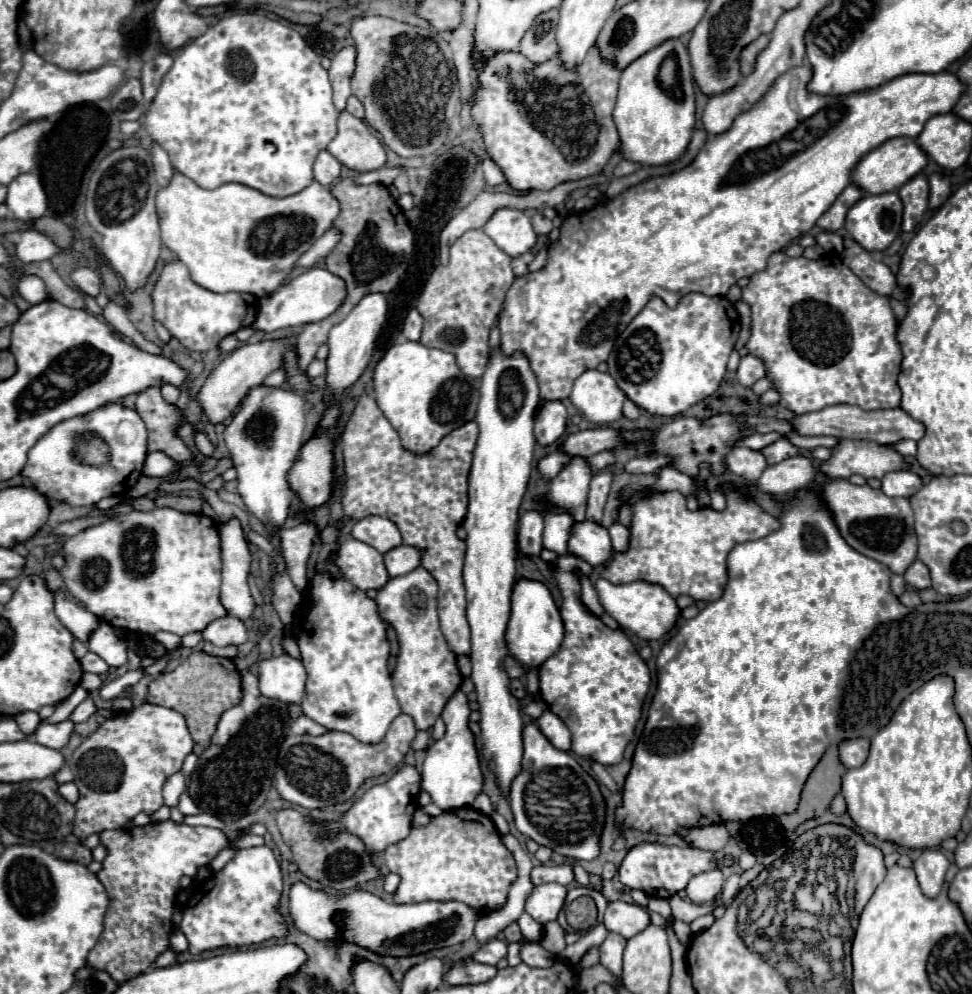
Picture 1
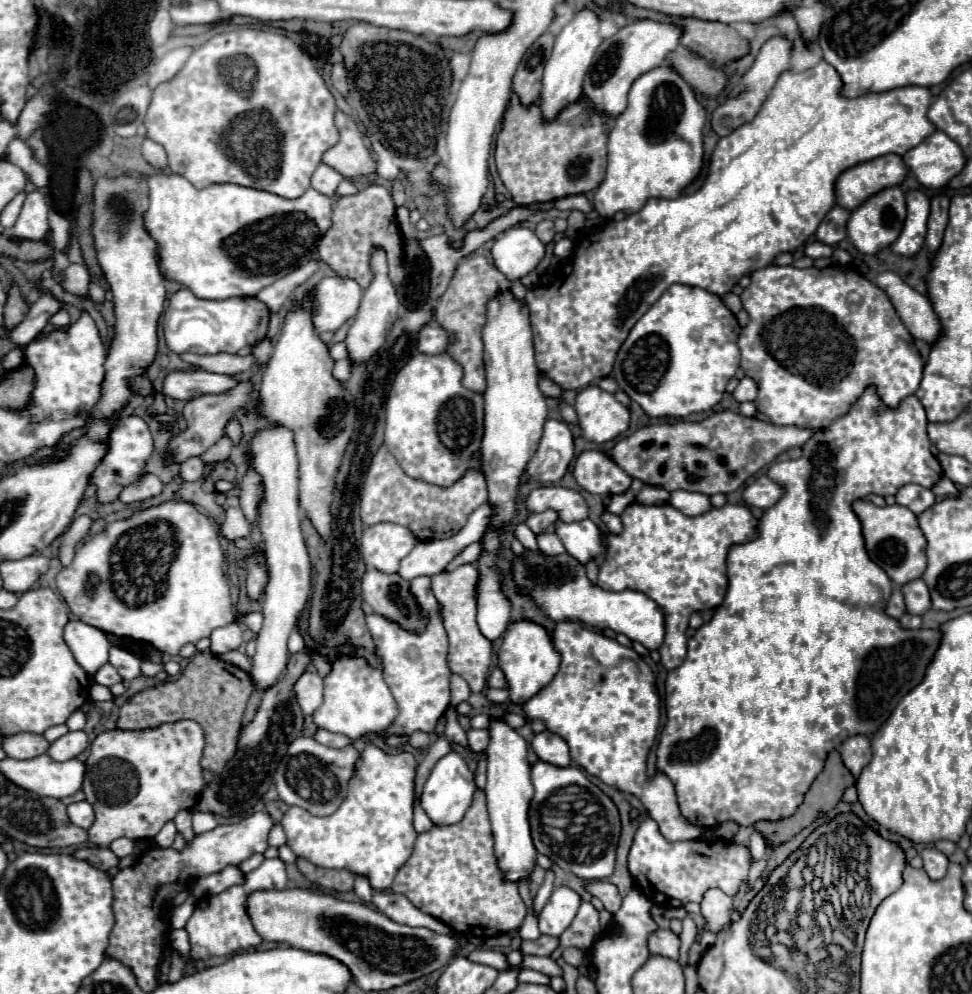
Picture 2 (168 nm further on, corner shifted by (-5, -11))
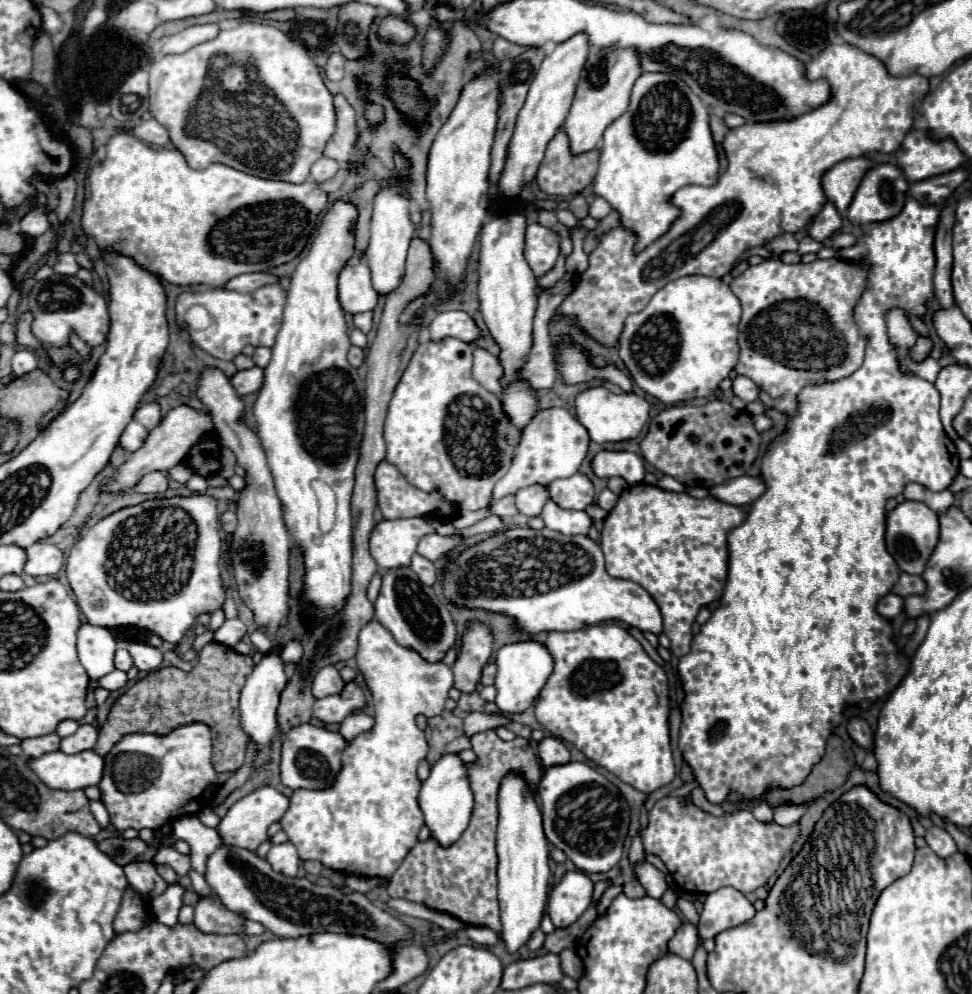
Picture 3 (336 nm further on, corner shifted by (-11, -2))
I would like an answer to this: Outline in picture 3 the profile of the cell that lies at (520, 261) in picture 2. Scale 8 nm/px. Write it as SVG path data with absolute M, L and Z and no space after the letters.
M542 224L526 226L524 258L536 276L546 274L560 254L560 236Z

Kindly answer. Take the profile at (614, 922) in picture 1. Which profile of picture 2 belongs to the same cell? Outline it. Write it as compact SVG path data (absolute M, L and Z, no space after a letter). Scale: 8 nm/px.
M658 929L650 941L648 941L650 953L652 955L662 955L668 959L678 959L678 949L680 949L680 937L674 931L666 931L666 929Z

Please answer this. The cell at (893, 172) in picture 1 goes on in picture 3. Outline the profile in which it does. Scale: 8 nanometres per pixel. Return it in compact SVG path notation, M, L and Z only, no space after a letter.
M860 156L860 158L842 160L824 174L824 178L822 178L824 192L826 192L828 200L832 200L836 204L836 208L842 216L846 216L846 210L852 202L854 192L858 190L864 174L872 166L874 166L874 162L870 158Z

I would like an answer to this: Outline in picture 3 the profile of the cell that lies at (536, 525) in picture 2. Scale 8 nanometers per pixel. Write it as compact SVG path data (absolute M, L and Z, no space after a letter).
M584 474L560 478L548 484L550 498L566 510L586 510L594 500L594 486Z

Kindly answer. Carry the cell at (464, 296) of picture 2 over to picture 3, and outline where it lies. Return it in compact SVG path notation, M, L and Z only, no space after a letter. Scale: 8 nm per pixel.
M474 348L474 368L472 368L472 378L478 380L482 386L486 386L486 390L490 390L492 394L500 394L502 386L500 386L500 376L502 376L502 366L498 362L496 356L492 356L488 350L484 348Z

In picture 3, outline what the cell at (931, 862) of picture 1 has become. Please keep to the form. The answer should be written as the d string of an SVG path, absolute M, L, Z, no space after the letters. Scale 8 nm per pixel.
M932 826L930 830L926 830L926 844L940 856L940 858L948 858L956 852L956 842L952 840L952 836L938 828L938 826Z

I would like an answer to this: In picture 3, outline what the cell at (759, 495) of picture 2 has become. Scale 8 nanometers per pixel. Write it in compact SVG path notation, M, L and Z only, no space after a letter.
M738 476L728 478L726 482L722 482L722 486L712 486L710 492L722 502L744 506L752 504L766 492L766 482L762 476Z

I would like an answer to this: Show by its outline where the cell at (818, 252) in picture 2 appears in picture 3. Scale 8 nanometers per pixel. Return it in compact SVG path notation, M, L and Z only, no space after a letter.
M806 236L806 238L800 240L800 248L798 248L798 252L800 252L800 254L808 254L808 252L814 252L814 254L816 254L816 252L822 250L822 248L824 248L822 242L818 242L818 240Z

